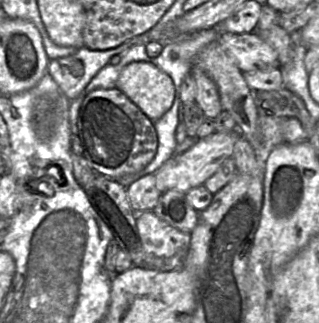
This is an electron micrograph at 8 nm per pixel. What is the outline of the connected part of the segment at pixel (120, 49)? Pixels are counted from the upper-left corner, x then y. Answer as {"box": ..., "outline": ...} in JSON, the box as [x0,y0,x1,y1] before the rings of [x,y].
{"box":[47,32,147,99],"outline":[[[146,32],[137,35],[120,46],[105,50],[91,50],[81,47],[67,57],[49,60],[47,73],[53,78],[62,93],[69,99],[77,98],[90,80],[115,55],[120,55],[130,47],[147,44]]]}

